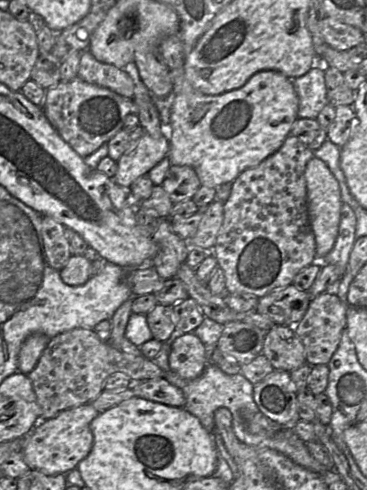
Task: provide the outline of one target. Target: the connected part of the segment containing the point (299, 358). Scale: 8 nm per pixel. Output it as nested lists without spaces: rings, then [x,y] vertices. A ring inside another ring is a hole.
[[[273,325],[265,337],[262,354],[274,369],[287,372],[307,363],[303,344],[290,326]]]

